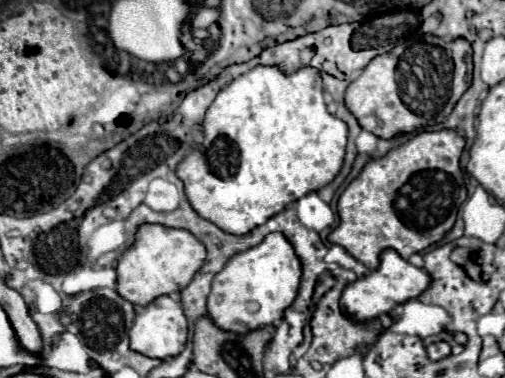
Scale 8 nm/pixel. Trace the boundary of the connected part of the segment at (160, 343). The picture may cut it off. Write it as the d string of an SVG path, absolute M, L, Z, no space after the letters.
M167 295L157 297L147 307L137 309L135 323L129 331L129 337L131 337L131 349L151 359L163 361L167 357L179 355L187 343L187 317L183 315L183 307L179 307L179 303Z

